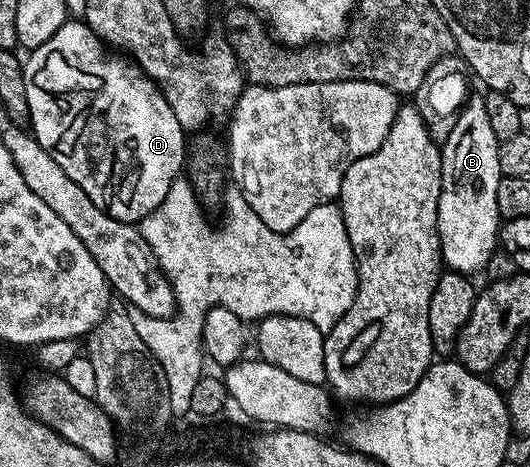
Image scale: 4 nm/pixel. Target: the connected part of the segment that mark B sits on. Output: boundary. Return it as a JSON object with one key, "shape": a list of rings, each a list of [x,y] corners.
{"shape":[[[470,96],[440,150],[441,194],[437,208],[437,234],[441,240],[441,260],[456,273],[474,275],[492,259],[493,252],[498,252],[499,230],[503,224],[495,203],[495,191],[499,191],[502,179],[500,147],[487,120],[484,96]]]}

